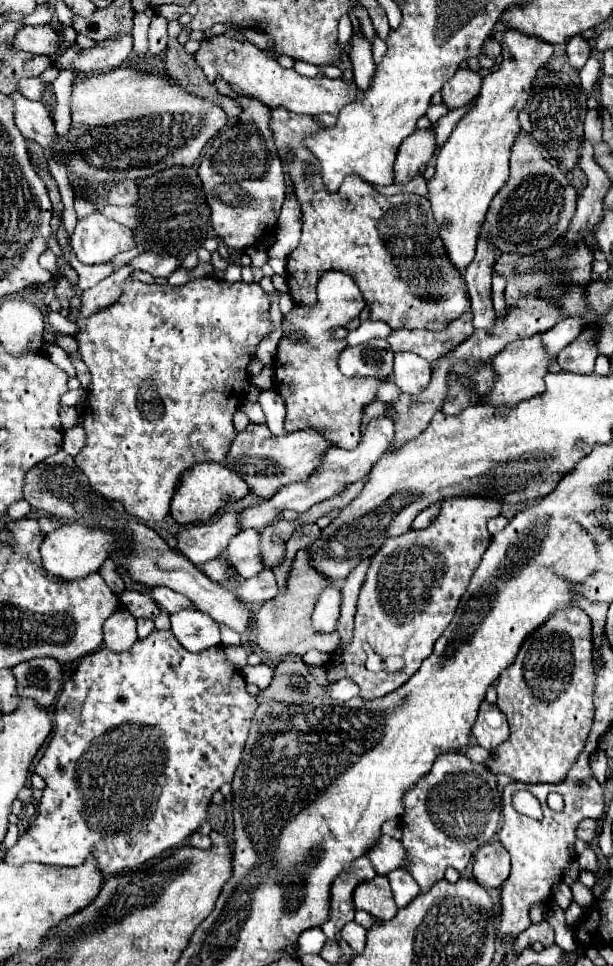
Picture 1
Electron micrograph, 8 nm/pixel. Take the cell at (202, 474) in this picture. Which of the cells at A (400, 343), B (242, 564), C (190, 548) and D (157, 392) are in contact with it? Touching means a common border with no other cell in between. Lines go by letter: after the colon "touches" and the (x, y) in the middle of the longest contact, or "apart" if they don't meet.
A: apart
B: apart
C: touches (195, 522)
D: touches (182, 477)

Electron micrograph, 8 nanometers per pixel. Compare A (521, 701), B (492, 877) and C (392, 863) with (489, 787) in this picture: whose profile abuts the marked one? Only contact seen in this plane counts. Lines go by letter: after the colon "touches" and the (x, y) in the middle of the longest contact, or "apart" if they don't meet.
A: touches (490, 769)
B: touches (481, 846)
C: touches (406, 852)

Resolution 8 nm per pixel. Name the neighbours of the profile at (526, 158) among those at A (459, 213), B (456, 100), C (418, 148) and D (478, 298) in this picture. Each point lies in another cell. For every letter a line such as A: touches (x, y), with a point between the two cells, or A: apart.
A: touches (501, 186)
B: apart
C: apart
D: touches (490, 242)

